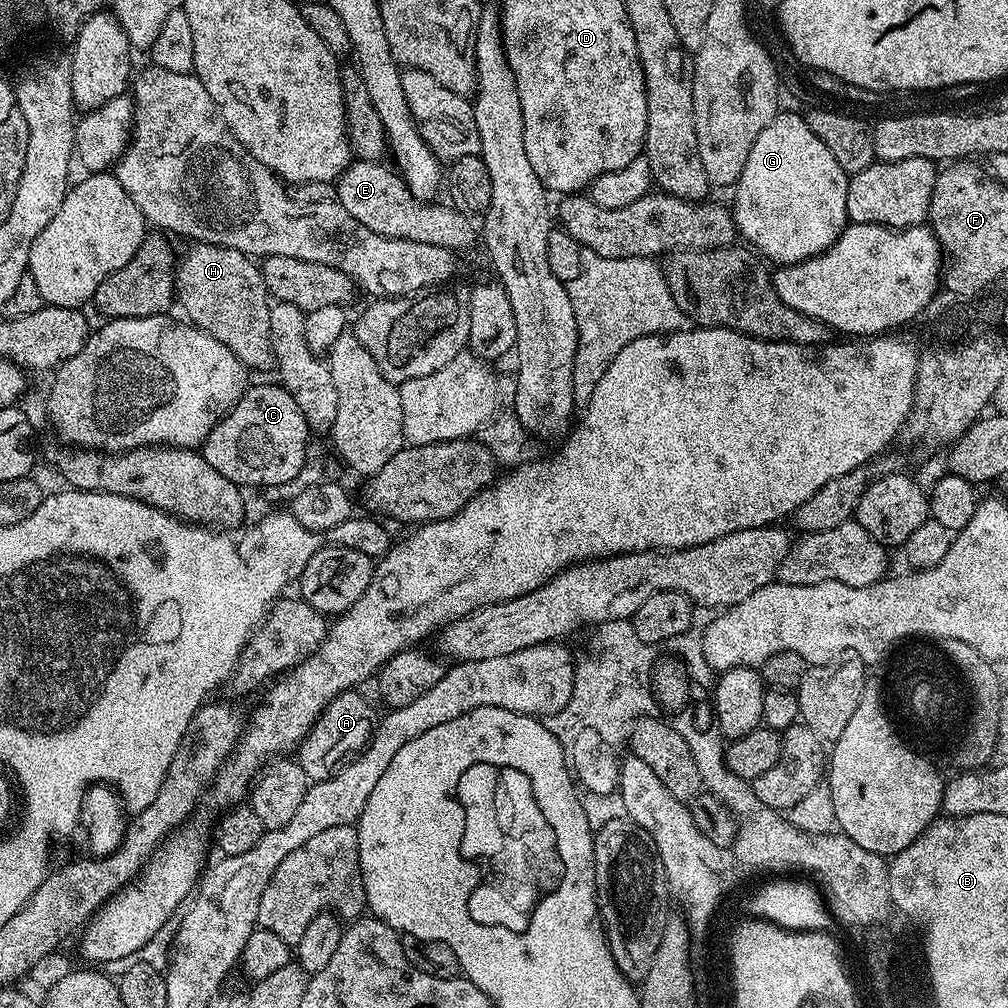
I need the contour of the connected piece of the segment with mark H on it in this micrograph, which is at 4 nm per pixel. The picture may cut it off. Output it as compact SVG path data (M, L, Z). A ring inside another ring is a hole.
M192 242L184 253L179 253L178 263L174 268L174 300L177 305L184 307L187 323L194 328L200 328L206 334L218 338L222 346L229 348L245 368L264 372L276 363L272 352L270 338L270 297L266 290L266 282L260 273L260 264L253 257L227 248L221 244L202 244Z

